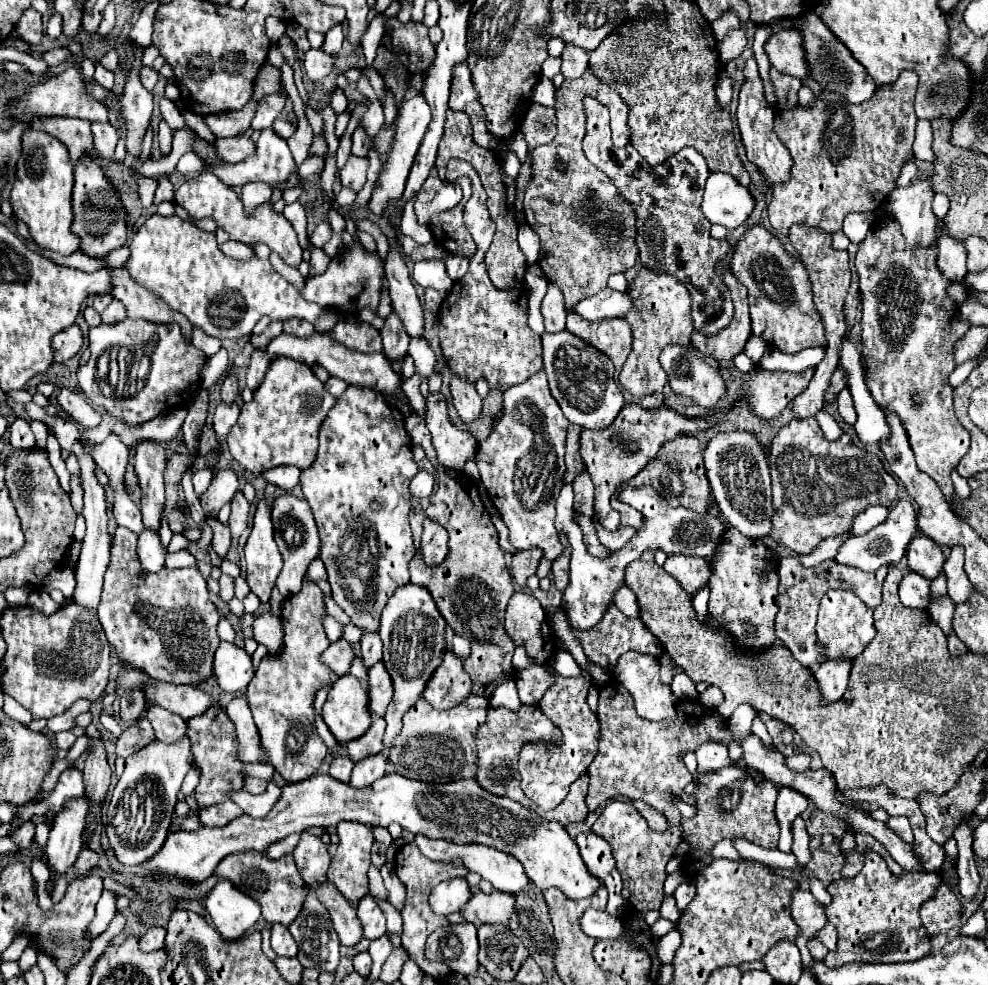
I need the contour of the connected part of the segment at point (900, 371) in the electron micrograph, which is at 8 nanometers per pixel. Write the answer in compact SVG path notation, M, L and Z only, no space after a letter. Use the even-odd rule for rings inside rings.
M885 216L873 224L873 228L869 230L869 236L859 244L859 250L855 256L855 268L859 274L861 306L863 306L863 320L861 320L863 352L861 354L867 362L865 376L867 376L867 386L871 390L871 396L883 410L889 408L889 412L901 418L901 424L909 434L909 442L915 452L917 466L939 484L945 500L949 502L953 494L951 470L956 468L959 460L967 454L969 442L971 442L969 432L961 426L961 422L955 415L953 388L948 381L949 375L955 368L953 346L967 332L969 324L961 318L959 308L953 304L953 300L947 298L945 288L949 280L939 272L935 258L937 258L935 246L929 250L907 246L897 220L891 216ZM916 391L921 394L922 401L914 405L911 402L911 396Z

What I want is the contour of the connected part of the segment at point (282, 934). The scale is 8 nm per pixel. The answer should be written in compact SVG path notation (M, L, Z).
M273 924L271 928L271 948L277 952L277 956L297 956L297 944L293 936L289 936L289 930L283 924Z

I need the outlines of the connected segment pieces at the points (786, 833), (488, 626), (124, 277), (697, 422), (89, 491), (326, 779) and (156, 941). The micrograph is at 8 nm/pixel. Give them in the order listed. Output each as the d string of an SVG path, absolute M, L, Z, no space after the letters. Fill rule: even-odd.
M779 788L779 796L777 796L777 820L779 820L780 837L777 848L783 852L789 852L793 842L793 820L807 808L809 800L793 790L793 788Z
M443 468L439 472L439 484L431 496L431 502L429 502L425 514L431 520L439 522L441 526L445 526L445 530L449 532L449 554L441 566L427 566L419 556L413 558L409 564L411 582L429 588L431 596L437 602L437 608L441 610L447 624L455 630L457 636L463 636L471 642L471 656L465 660L463 668L469 674L469 678L473 680L473 694L491 698L499 684L503 684L507 680L515 680L515 676L517 676L517 670L511 664L515 642L505 632L505 606L507 606L511 594L515 592L509 568L505 564L505 552L501 550L501 546L497 542L497 530L491 524L491 516L485 510L479 494L477 494L475 482L459 470Z
M115 268L113 272L113 298L121 300L127 306L127 316L133 320L143 318L153 324L179 324L185 340L191 342L193 326L189 324L189 320L185 320L185 316L181 316L179 312L167 308L161 298L135 284L135 280L131 280L131 276L121 268Z
M625 406L615 422L605 430L581 430L581 458L591 474L591 480L595 484L595 502L593 508L599 514L599 524L605 530L617 530L619 528L619 512L613 510L611 498L617 496L617 492L633 478L637 476L645 464L655 458L661 444L675 438L677 434L693 434L697 430L707 430L713 426L723 414L715 414L709 418L685 418L679 416L671 408L657 408L657 410L643 410L639 406Z
M77 442L75 444L75 454L81 466L81 486L85 490L85 506L83 506L83 516L87 520L87 534L83 540L83 548L81 548L81 556L79 562L75 566L75 592L73 592L73 602L81 604L83 608L89 610L97 610L99 598L101 598L101 584L103 584L103 576L105 576L105 568L109 566L109 548L111 548L111 536L107 532L107 512L105 512L105 490L103 486L97 482L97 474L95 468L97 464L93 464L91 456L83 450L83 444Z
M395 772L383 776L363 790L341 784L329 774L317 774L309 780L287 784L283 786L281 798L265 818L257 820L243 814L225 826L201 826L193 832L171 832L163 848L143 864L143 870L145 876L155 876L161 872L191 882L203 882L215 872L215 866L233 852L265 852L269 844L279 842L289 834L299 834L313 826L337 826L343 820L361 822L371 828L397 822L413 834L443 838L455 844L485 844L501 852L509 852L523 864L525 874L537 884L537 888L545 892L547 888L555 886L571 900L587 898L601 886L601 882L587 872L577 844L561 824L537 822L537 816L529 808L495 808L495 794L481 788L477 780L465 778L449 784L425 784Z
M153 926L141 936L141 950L145 950L145 952L151 952L151 950L157 950L163 946L165 946L165 928L161 928L161 926Z

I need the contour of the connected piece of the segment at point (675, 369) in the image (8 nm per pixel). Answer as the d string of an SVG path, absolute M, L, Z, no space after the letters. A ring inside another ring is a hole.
M671 344L661 352L661 366L665 368L669 384L677 394L689 396L701 408L715 412L727 392L715 368L699 360L691 348L681 348L677 344Z

